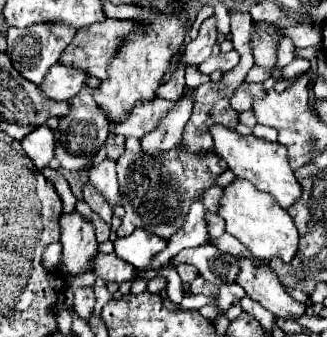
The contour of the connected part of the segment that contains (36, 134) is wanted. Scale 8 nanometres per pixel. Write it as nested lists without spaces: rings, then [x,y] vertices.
[[[37,127],[21,141],[27,155],[33,159],[37,169],[45,169],[49,161],[55,157],[55,135],[49,127]]]

